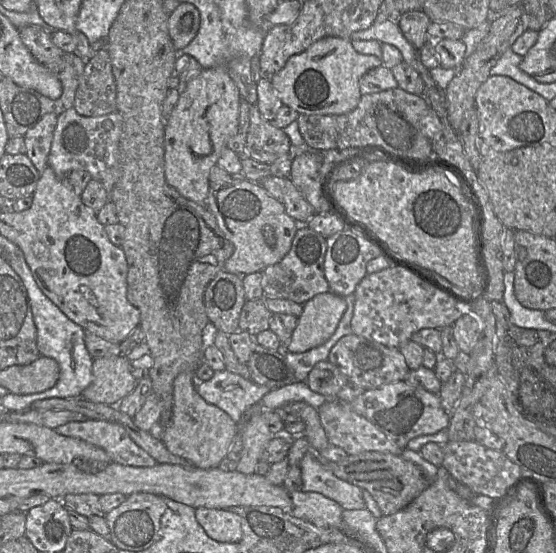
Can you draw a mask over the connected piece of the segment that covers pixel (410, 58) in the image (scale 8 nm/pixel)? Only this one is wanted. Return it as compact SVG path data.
M395 19L375 20L370 27L354 32L349 39L351 41L376 40L380 43L393 45L401 52L403 61L419 74L426 87L436 85L429 69L420 61L418 50L405 38Z

